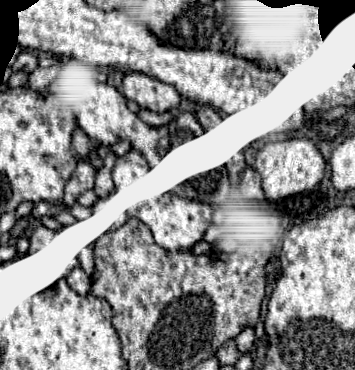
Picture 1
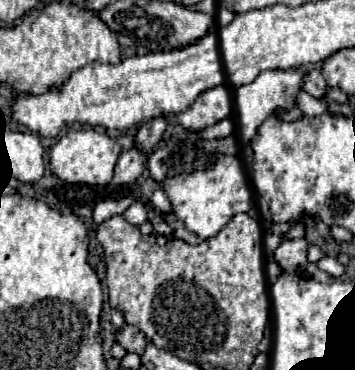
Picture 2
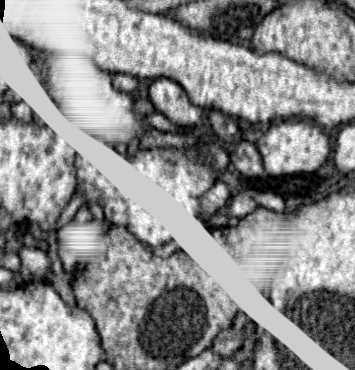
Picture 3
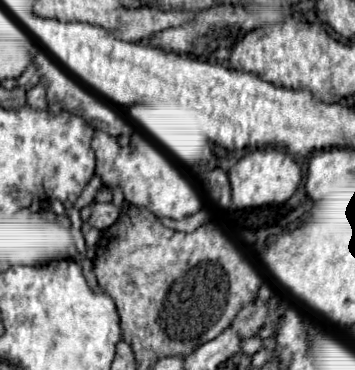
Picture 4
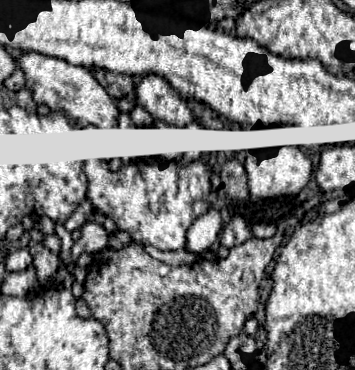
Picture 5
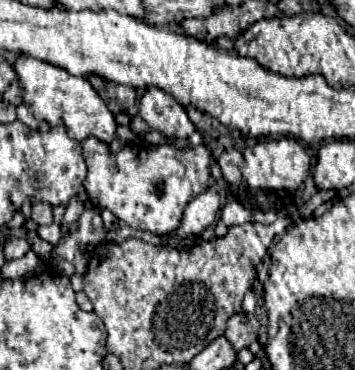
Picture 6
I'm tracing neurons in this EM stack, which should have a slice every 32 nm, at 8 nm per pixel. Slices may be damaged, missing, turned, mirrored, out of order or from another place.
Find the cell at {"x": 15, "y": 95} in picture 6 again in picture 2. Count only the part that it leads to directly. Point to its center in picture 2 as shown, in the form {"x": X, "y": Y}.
{"x": 314, "y": 85}

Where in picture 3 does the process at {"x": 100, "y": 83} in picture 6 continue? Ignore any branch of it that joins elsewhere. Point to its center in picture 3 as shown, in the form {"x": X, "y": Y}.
{"x": 128, "y": 84}

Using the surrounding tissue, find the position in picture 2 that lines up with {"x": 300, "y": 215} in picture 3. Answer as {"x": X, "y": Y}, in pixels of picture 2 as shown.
{"x": 74, "y": 225}

